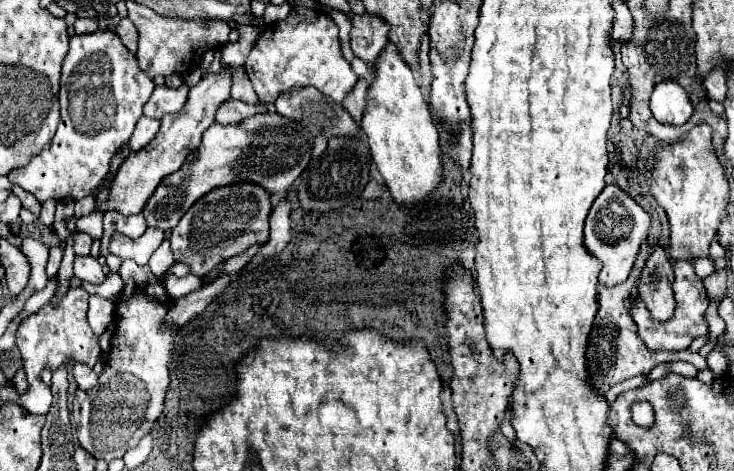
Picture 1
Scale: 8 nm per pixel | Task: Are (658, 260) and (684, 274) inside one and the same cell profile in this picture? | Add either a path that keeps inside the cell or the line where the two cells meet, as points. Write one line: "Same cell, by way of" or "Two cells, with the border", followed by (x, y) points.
Two cells, with the border (635, 298), (642, 300), (649, 309), (649, 312), (657, 320), (661, 322), (670, 320), (675, 313), (676, 306), (673, 287), (673, 262)

